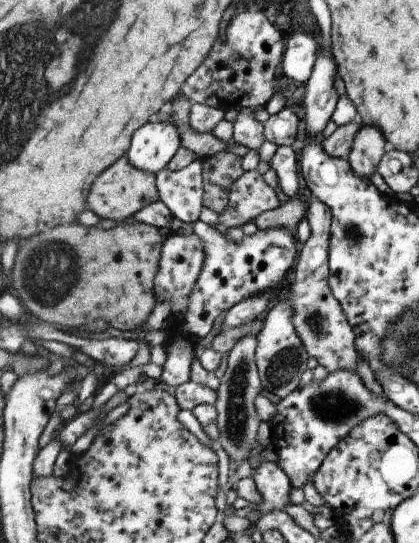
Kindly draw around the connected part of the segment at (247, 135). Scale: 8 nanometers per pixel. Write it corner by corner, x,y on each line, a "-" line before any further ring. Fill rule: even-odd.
257,108
242,109
233,123
233,138
236,143
251,150
258,150
266,142
266,125
256,116

